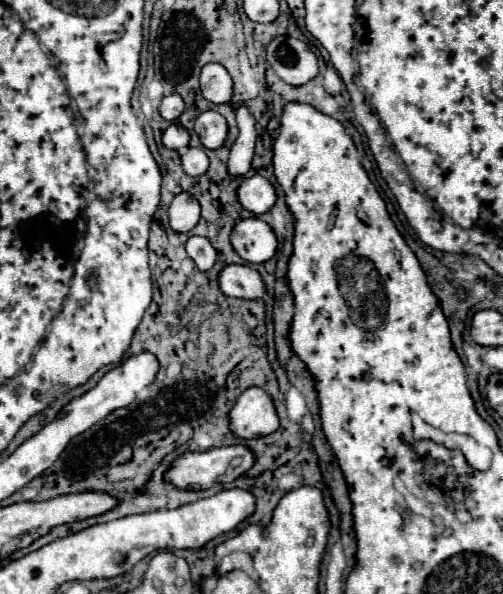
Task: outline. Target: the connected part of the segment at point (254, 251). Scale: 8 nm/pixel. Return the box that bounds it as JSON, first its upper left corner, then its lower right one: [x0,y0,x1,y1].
[231,217,277,263]

